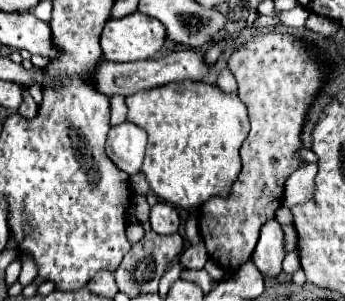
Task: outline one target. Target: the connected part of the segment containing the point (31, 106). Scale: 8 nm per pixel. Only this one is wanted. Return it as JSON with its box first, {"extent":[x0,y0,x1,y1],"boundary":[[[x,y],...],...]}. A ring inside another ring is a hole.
{"extent":[18,87,38,119],"boundary":[[[24,87],[24,91],[26,91],[26,95],[24,95],[24,103],[20,105],[18,113],[20,113],[24,119],[34,119],[36,113],[38,113],[38,107],[36,107],[36,103],[34,103],[34,99],[30,97],[30,93],[28,93],[26,87]]]}

